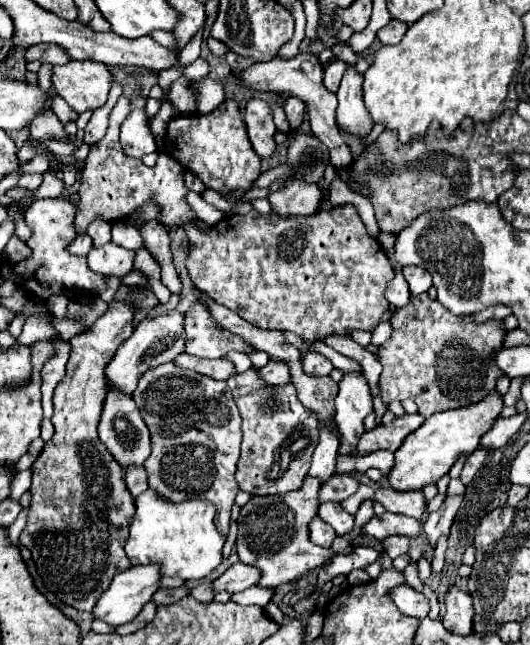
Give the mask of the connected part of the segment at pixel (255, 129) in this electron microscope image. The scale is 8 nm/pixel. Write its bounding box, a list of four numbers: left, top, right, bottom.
[244,99,276,157]

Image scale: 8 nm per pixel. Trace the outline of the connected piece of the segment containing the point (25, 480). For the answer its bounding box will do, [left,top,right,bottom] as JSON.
[10,469,30,501]

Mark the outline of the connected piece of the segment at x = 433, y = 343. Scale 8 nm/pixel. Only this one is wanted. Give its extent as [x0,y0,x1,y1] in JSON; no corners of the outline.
[378,293,506,417]

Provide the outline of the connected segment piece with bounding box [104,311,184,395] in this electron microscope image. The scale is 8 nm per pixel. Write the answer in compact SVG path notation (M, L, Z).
M170 311L166 315L158 315L154 319L144 319L134 329L134 333L118 347L112 361L106 365L106 381L110 391L124 391L126 395L132 395L136 389L136 383L144 371L172 361L178 353L184 351L184 315L178 311Z

